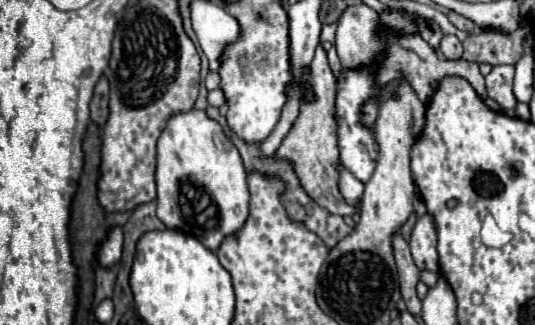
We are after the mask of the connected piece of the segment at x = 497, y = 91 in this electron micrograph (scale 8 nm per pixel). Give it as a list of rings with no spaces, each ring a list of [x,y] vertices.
[[[498,65],[486,75],[486,89],[488,97],[492,97],[502,113],[516,117],[516,99],[512,95],[512,79],[514,79],[514,67],[512,65]]]

